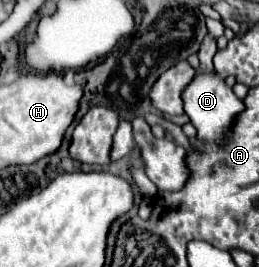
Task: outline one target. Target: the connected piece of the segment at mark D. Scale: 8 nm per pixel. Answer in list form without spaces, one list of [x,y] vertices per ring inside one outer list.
[[[215,72],[195,74],[191,84],[183,90],[181,98],[185,104],[185,112],[191,118],[191,124],[197,128],[197,136],[203,138],[205,142],[219,142],[233,124],[233,118],[239,114],[239,110],[243,110],[243,102],[235,96],[233,88],[229,88],[225,84],[225,78],[221,78]]]

